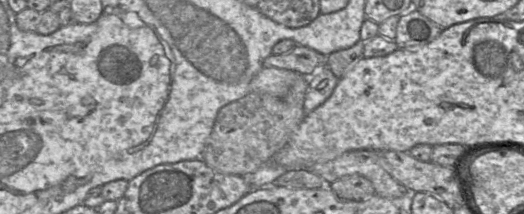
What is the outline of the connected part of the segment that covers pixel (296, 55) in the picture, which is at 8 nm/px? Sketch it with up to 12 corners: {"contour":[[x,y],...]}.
{"contour":[[296,45],[270,55],[263,67],[289,69],[311,76],[326,66],[326,56]]}

